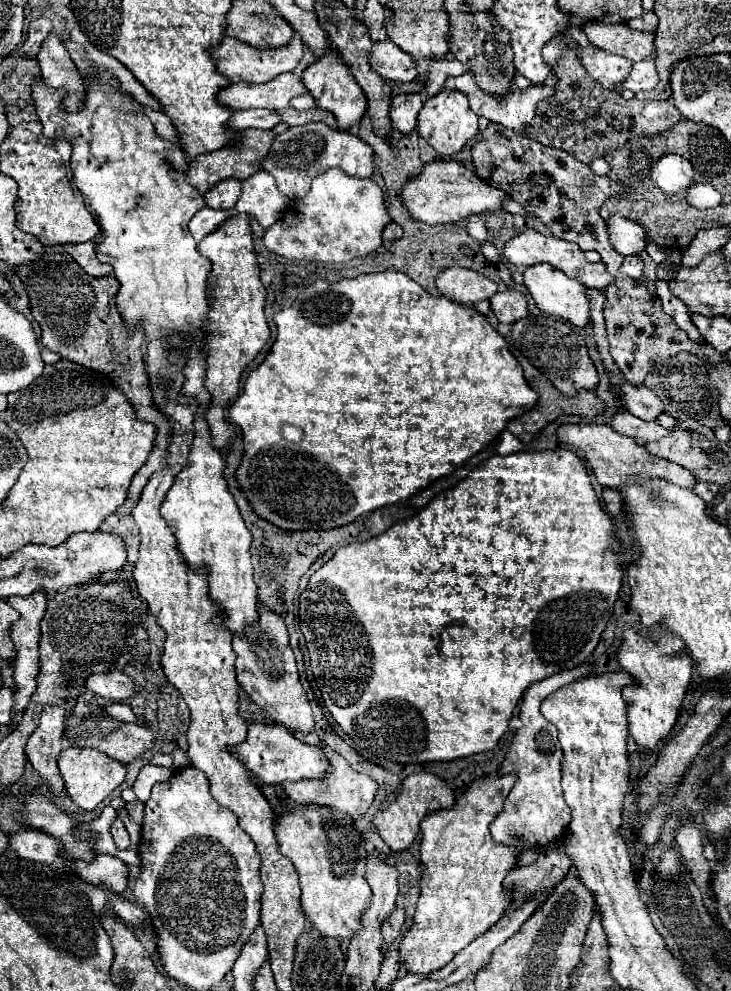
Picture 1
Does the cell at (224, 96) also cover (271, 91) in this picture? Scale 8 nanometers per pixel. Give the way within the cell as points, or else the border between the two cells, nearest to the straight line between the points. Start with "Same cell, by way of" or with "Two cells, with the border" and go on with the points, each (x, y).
Same cell, by way of (264, 91)

